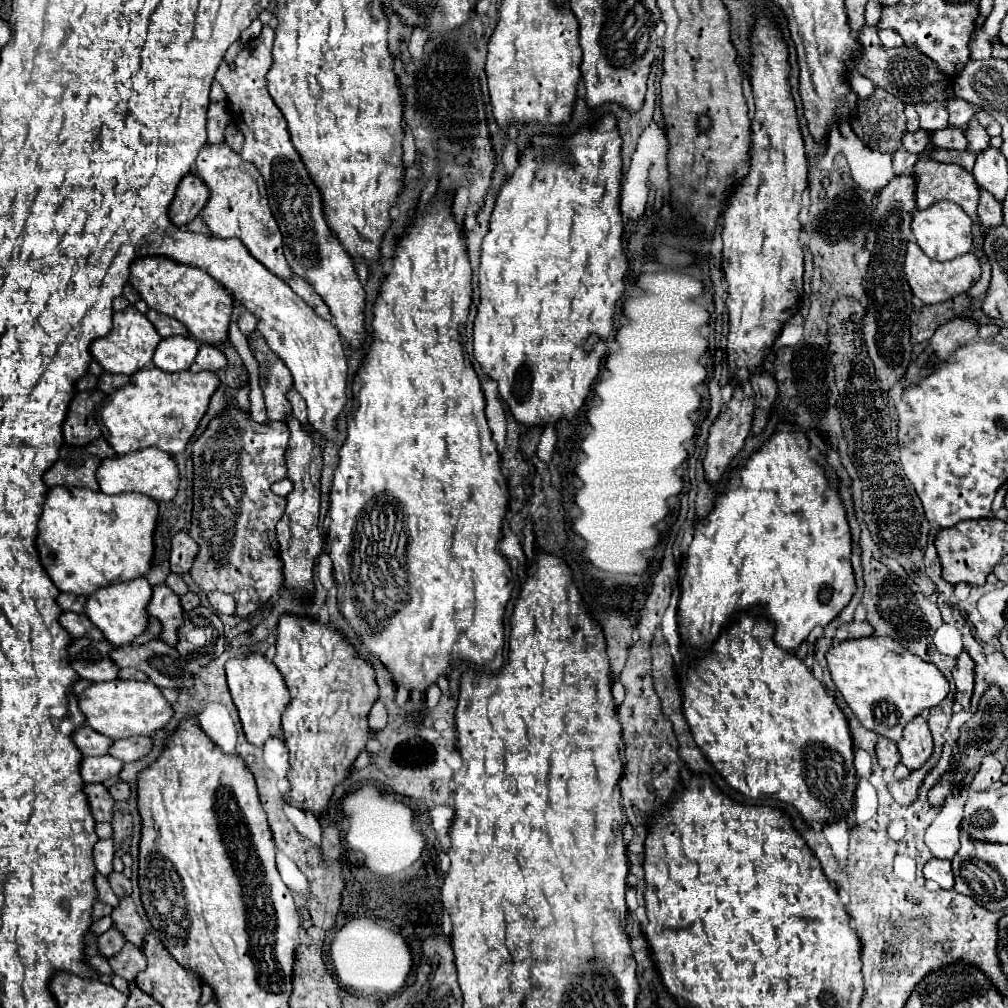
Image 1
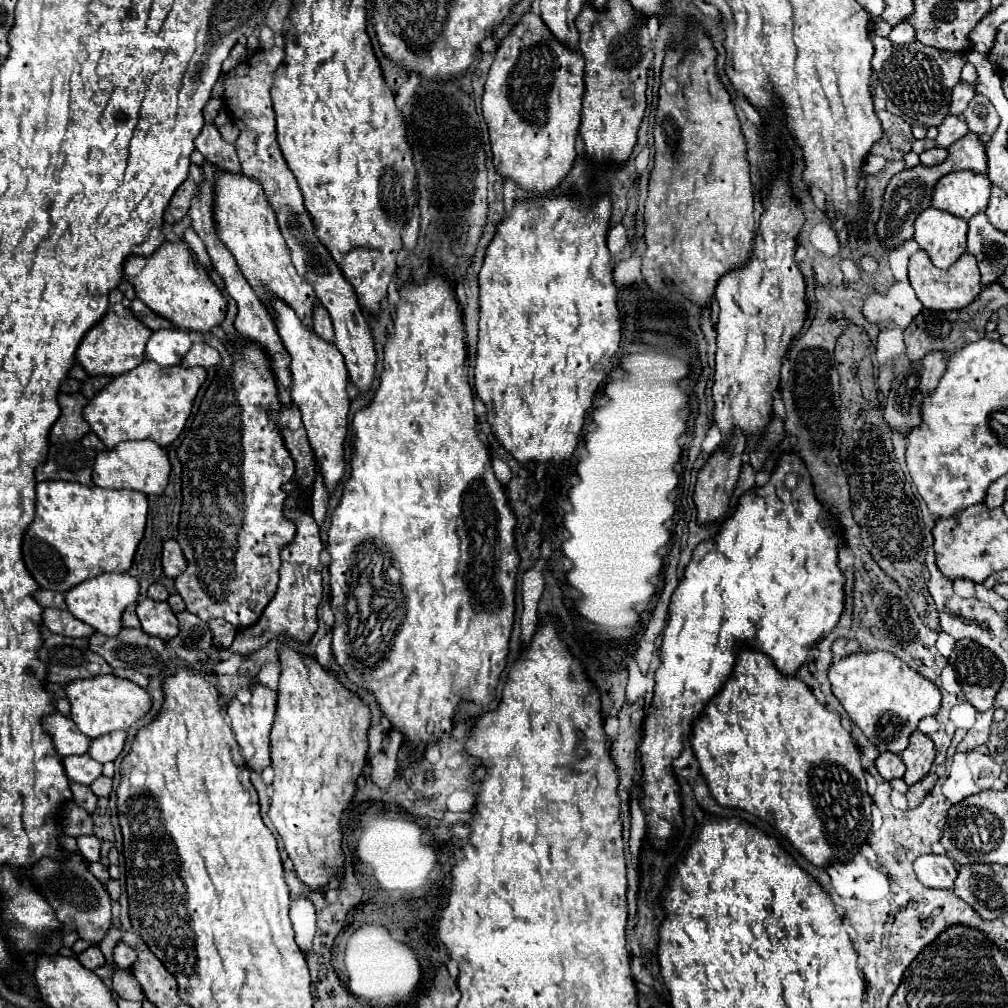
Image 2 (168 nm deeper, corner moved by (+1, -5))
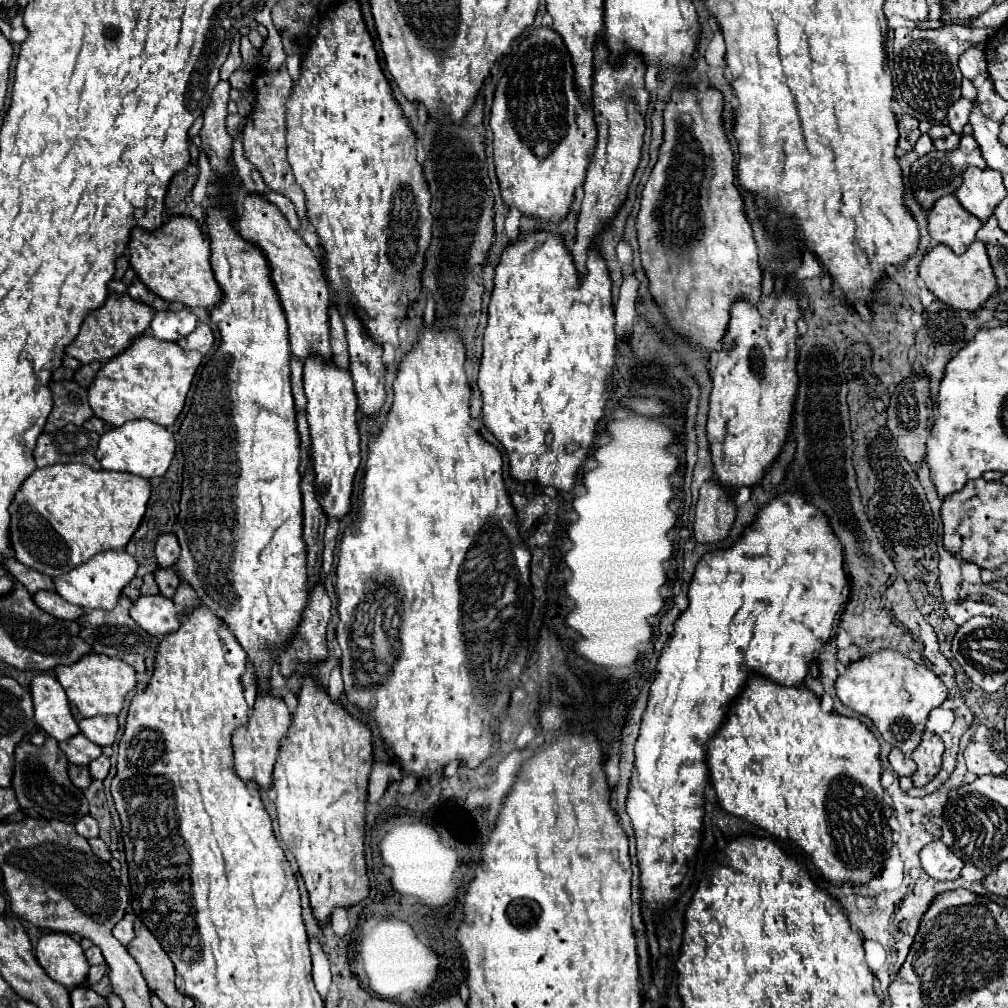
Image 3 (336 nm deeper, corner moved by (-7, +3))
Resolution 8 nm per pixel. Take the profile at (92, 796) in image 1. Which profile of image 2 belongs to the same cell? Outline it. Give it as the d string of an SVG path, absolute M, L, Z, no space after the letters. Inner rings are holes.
M72 783L70 789L72 789L72 793L74 793L74 801L76 801L76 805L80 805L82 809L86 809L88 813L94 813L94 811L96 811L98 797L92 793L90 787L84 787L84 785L78 785L78 783Z

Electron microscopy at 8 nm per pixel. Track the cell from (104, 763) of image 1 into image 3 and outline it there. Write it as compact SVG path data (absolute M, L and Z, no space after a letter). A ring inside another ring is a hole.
M78 733L78 737L70 737L68 741L62 741L58 745L64 751L64 755L68 757L68 761L74 765L88 765L92 759L102 755L102 749L96 743L92 743L90 739L86 739L82 733Z

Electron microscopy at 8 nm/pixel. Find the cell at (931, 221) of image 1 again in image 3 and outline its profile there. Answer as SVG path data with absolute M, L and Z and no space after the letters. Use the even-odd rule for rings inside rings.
M944 195L940 197L934 207L928 211L928 231L930 231L930 237L936 241L936 243L944 243L948 245L950 249L954 249L956 255L962 255L968 245L976 239L976 231L982 227L980 219L978 217L972 217L962 205L960 201L956 201L956 195Z

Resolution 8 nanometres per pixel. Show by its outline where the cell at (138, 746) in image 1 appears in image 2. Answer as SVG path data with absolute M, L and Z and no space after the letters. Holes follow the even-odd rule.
M126 731L108 733L104 737L92 739L88 755L100 763L108 763L108 761L114 761L122 753L124 743L126 743Z

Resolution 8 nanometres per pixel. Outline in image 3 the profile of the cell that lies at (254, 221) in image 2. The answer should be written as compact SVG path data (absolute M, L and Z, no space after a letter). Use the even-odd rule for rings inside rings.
M246 195L242 205L242 215L238 219L240 235L246 241L258 245L272 269L272 281L280 295L280 303L284 307L288 329L290 329L290 349L292 355L300 361L308 359L310 355L320 355L322 359L330 361L330 337L328 337L328 309L330 309L330 287L326 285L324 271L320 261L316 259L314 251L304 243L304 239L294 233L294 229L284 221L284 215L276 209L276 205L268 203L264 197Z

